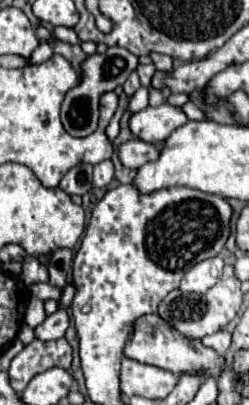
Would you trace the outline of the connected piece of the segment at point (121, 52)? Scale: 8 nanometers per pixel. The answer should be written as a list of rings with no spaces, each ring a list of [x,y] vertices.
[[[110,47],[104,55],[90,55],[82,61],[80,69],[80,83],[76,87],[72,87],[62,103],[62,125],[64,129],[74,135],[74,137],[88,137],[92,135],[92,131],[96,131],[98,127],[98,111],[100,111],[100,95],[114,91],[118,85],[124,85],[124,81],[128,79],[128,75],[138,67],[136,63],[136,55],[132,55],[128,49],[124,47]]]

